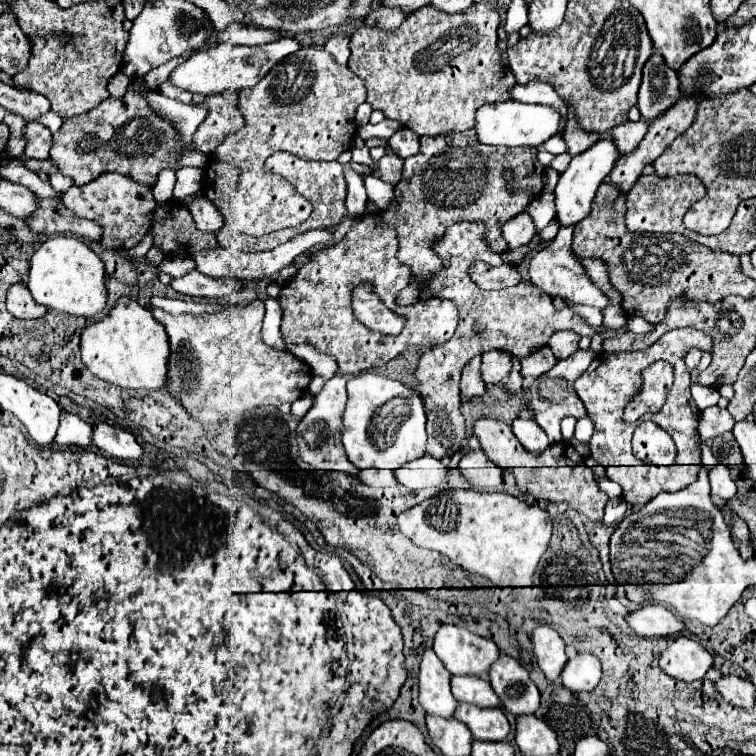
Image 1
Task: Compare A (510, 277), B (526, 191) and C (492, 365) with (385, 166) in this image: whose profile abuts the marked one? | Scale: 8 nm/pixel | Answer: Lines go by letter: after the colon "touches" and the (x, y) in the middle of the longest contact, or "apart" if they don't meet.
A: apart
B: touches (401, 173)
C: apart

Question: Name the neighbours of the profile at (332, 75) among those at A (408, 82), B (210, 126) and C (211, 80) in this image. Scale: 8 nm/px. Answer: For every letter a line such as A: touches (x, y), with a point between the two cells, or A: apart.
A: touches (360, 79)
B: touches (235, 131)
C: touches (270, 69)

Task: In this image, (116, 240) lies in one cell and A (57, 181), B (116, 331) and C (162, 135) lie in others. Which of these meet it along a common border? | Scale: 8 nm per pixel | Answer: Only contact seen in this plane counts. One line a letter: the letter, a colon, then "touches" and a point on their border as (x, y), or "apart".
A: touches (67, 189)
B: apart
C: touches (118, 173)

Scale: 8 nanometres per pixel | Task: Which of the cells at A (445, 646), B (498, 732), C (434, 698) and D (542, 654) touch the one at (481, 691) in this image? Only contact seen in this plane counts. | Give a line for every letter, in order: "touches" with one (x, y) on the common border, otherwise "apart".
A: touches (470, 675)
B: touches (479, 705)
C: touches (451, 691)
D: apart

